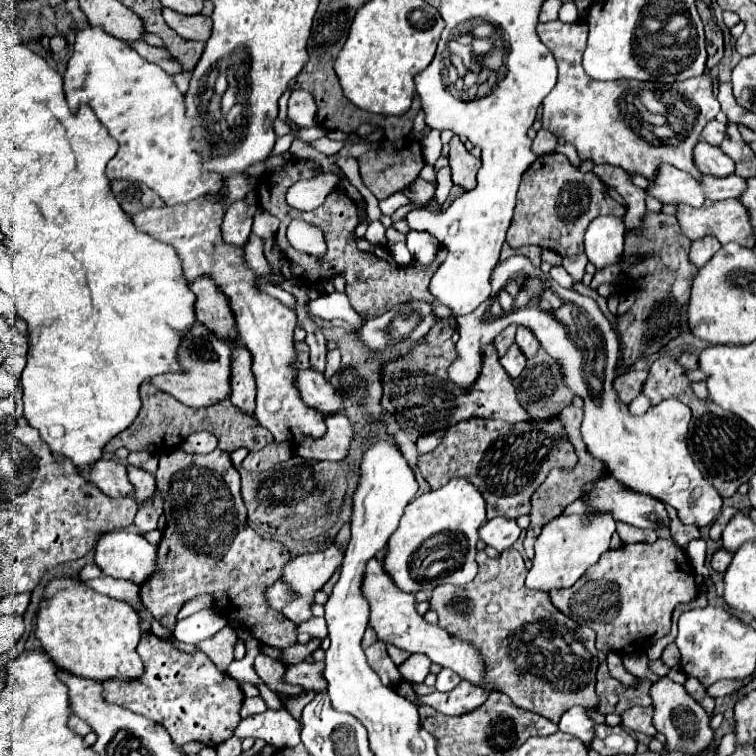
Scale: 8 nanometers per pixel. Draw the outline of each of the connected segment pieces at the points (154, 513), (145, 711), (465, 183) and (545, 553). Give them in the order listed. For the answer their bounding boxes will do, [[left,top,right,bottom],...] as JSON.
[[134,493,162,533],[102,633,244,747],[450,135,480,189],[526,513,614,591]]

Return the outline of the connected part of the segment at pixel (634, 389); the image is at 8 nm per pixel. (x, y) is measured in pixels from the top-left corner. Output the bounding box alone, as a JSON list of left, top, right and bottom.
[614,371,648,405]

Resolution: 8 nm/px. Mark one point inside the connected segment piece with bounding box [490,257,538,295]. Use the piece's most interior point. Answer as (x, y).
(510, 269)

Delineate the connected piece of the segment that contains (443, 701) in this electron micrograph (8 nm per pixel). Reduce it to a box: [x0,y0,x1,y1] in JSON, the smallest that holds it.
[416,679,488,715]

